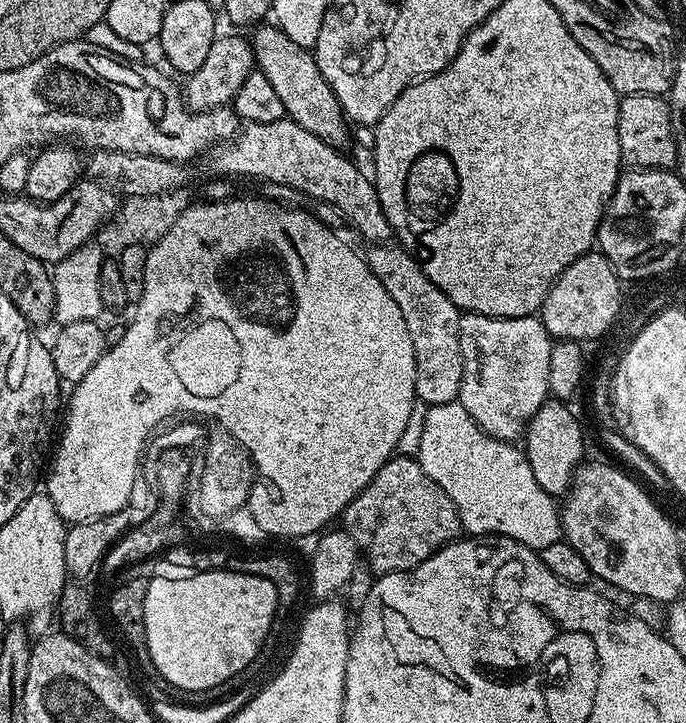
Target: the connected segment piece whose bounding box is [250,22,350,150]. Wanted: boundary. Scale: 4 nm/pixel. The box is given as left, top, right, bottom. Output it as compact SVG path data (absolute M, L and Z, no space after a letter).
M261 23L253 32L256 33L250 36L250 43L256 68L266 74L270 86L274 86L287 119L302 126L302 130L310 130L310 134L324 140L333 148L343 149L343 144L348 140L350 121L345 116L334 90L330 90L330 82L322 78L322 70L318 70L315 55L309 49L298 46L298 42L290 42L290 38L286 38L284 31L276 27L275 23Z

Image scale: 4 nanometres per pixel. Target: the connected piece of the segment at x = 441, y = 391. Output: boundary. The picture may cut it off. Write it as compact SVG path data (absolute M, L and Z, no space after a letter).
M378 242L369 248L368 252L365 251L365 260L394 302L398 303L414 345L417 399L428 406L456 400L464 369L461 360L460 309L426 277L420 264L400 245Z

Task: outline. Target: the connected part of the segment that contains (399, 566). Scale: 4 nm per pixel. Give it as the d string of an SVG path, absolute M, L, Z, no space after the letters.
M393 455L391 460L386 461L382 470L360 491L348 507L342 513L342 528L352 536L357 548L362 553L363 559L367 560L372 571L377 574L385 572L408 572L414 566L418 566L426 558L430 558L439 548L444 548L461 535L460 519L454 502L422 470L419 459L408 456Z

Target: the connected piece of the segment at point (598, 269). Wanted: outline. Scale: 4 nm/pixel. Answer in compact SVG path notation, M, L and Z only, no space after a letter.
M593 250L579 256L550 286L538 313L549 336L556 340L598 341L597 333L612 319L616 309L615 280L602 255L601 251Z

